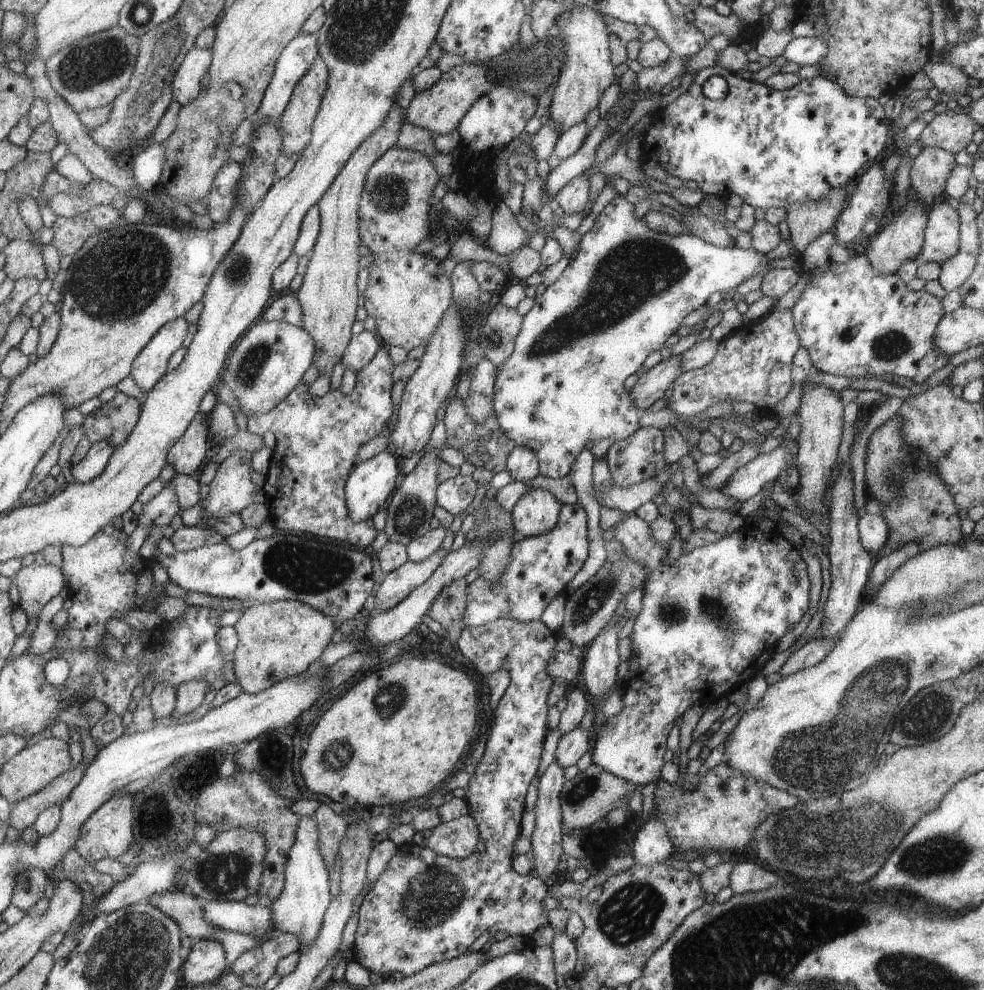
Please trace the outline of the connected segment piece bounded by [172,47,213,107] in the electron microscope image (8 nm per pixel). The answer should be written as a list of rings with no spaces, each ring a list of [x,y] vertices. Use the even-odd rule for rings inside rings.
[[[193,48],[184,58],[176,77],[173,79],[173,100],[181,107],[190,104],[201,94],[200,80],[209,72],[213,52],[210,49]]]

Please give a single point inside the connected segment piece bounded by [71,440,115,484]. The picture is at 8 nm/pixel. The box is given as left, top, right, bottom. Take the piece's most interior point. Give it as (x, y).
(97, 459)

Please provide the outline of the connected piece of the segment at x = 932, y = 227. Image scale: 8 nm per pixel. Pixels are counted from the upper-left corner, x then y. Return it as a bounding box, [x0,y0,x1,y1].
[917,200,960,266]

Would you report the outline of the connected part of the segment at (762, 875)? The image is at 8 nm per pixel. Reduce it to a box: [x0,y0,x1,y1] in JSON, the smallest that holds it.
[729,862,780,895]

